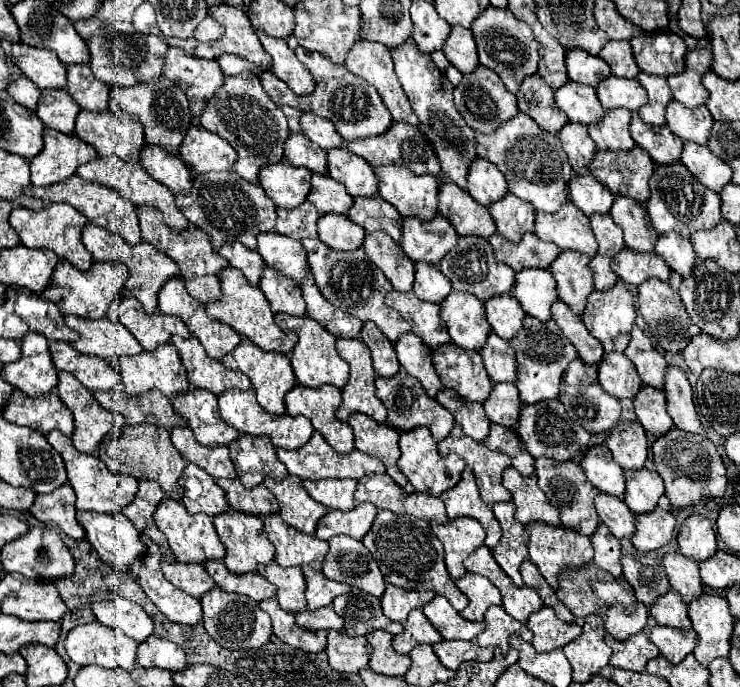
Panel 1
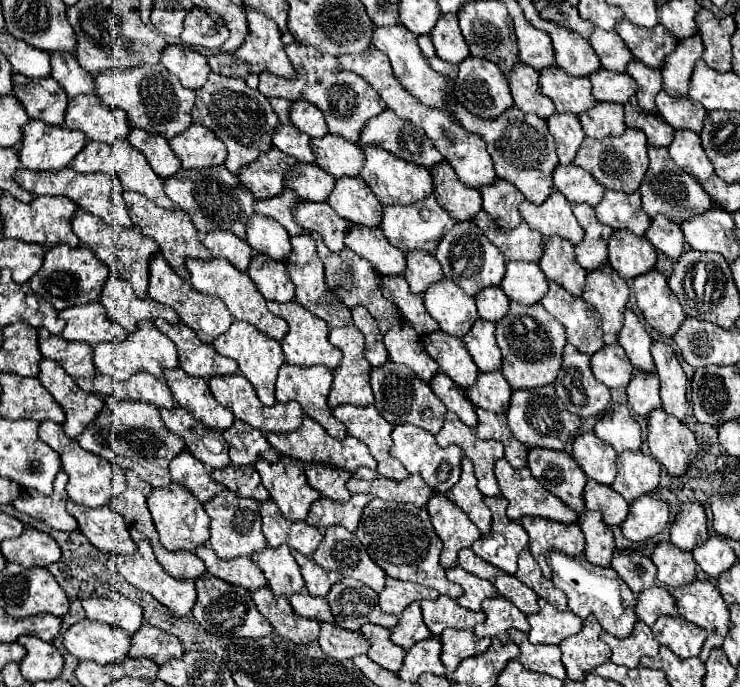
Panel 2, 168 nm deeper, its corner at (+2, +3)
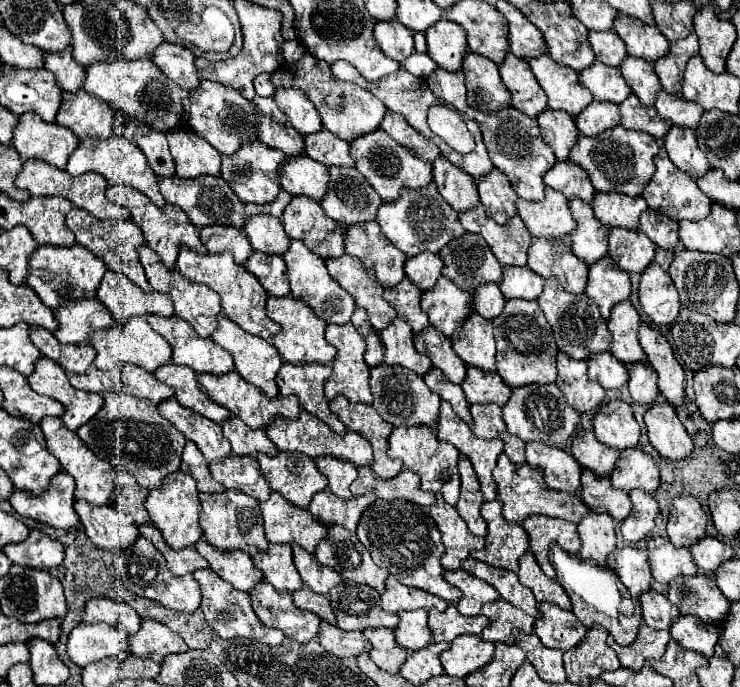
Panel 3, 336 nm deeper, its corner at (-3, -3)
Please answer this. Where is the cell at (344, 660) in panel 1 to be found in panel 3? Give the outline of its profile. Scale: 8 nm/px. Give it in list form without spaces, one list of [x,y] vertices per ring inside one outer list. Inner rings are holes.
[[[330,622],[320,624],[318,638],[320,644],[338,658],[356,658],[370,650],[370,644],[362,632],[346,632]]]

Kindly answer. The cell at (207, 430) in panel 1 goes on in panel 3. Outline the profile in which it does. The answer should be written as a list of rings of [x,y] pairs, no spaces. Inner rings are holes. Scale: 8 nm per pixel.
[[[164,364],[162,368],[158,368],[154,372],[154,376],[172,386],[174,388],[174,396],[182,402],[182,406],[200,412],[202,416],[222,424],[224,420],[230,418],[230,410],[226,410],[224,406],[218,406],[214,400],[210,400],[210,396],[206,396],[206,392],[202,392],[198,380],[196,380],[196,372],[192,368],[186,366],[178,366],[178,364]]]

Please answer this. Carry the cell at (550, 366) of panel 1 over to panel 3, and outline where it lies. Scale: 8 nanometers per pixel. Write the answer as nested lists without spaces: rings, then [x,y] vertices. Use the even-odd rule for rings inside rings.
[[[508,300],[500,316],[492,320],[496,336],[496,370],[500,378],[510,386],[526,384],[546,384],[556,380],[556,354],[558,346],[552,336],[552,328],[546,322],[538,302],[534,300]]]

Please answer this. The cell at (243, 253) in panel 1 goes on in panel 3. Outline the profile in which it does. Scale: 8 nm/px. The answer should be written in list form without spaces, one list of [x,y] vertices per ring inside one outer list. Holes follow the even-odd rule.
[[[204,226],[200,228],[200,240],[208,252],[232,252],[236,264],[244,264],[252,250],[246,234],[232,226]]]

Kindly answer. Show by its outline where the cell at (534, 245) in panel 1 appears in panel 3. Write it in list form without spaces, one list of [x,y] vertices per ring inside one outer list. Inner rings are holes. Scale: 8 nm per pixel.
[[[482,204],[460,212],[458,220],[466,232],[484,236],[492,254],[502,266],[526,266],[532,236],[526,232],[520,216],[512,216],[506,224],[498,224],[486,216]]]

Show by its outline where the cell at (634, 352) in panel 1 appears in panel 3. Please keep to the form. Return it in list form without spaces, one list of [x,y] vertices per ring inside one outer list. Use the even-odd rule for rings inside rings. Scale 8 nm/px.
[[[630,300],[616,304],[612,308],[606,324],[608,324],[608,330],[612,334],[612,344],[608,350],[618,360],[622,360],[624,364],[632,364],[632,362],[646,358],[644,352],[640,350],[642,346],[638,344],[638,338],[636,338],[638,326],[640,326],[640,316]]]

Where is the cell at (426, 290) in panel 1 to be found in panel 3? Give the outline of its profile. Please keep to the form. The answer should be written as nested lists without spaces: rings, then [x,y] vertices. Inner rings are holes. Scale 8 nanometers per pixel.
[[[420,252],[414,258],[408,258],[404,264],[404,272],[406,276],[420,288],[420,290],[428,290],[436,284],[438,276],[442,270],[442,260],[438,254],[430,254],[430,252]]]

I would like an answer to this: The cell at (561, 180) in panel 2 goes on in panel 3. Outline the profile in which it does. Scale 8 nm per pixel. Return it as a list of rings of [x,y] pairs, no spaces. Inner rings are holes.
[[[570,158],[568,160],[558,160],[546,174],[544,174],[544,184],[562,192],[568,200],[570,198],[580,198],[584,202],[592,202],[594,198],[594,188],[590,184],[590,178],[586,170],[578,164],[574,164]]]

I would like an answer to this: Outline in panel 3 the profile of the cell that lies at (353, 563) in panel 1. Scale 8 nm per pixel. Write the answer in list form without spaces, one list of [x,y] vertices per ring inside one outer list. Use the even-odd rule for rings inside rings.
[[[338,524],[328,526],[328,536],[320,540],[314,554],[318,562],[334,568],[342,578],[368,584],[378,594],[384,592],[388,572],[372,562],[370,554],[356,538],[356,532],[350,532]]]

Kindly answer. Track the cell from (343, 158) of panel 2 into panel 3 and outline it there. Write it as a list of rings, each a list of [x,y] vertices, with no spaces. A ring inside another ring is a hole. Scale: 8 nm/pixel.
[[[326,128],[304,136],[304,154],[324,166],[354,166],[348,142]]]

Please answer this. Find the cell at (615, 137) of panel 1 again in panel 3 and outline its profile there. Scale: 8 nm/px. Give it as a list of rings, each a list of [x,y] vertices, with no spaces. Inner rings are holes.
[[[592,100],[586,110],[582,110],[576,118],[576,128],[584,136],[596,136],[598,132],[604,132],[606,128],[614,128],[620,124],[618,106],[614,102],[600,102]]]

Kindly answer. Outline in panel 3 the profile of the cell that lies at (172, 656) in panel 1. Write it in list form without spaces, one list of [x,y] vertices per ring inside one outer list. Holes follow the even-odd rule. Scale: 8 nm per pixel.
[[[144,620],[142,628],[128,638],[128,644],[132,654],[150,658],[154,662],[162,662],[164,656],[170,652],[188,650],[186,642],[176,632],[156,620]]]

